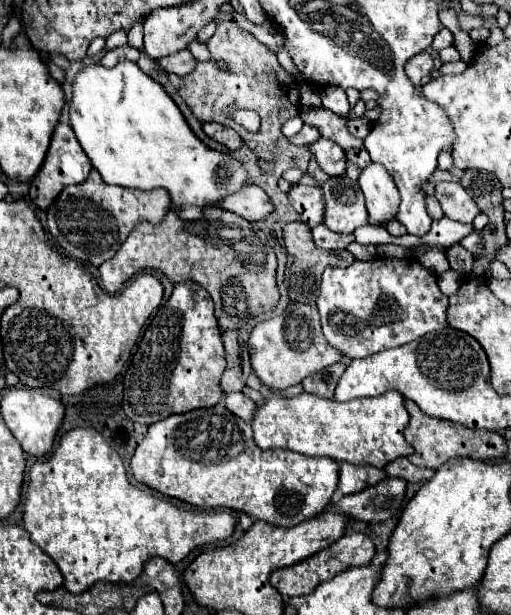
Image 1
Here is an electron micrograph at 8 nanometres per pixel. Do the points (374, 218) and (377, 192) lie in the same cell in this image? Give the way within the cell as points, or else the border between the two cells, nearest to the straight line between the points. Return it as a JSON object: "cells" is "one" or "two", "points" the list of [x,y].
{"cells":"one","points":[[380,205]]}

